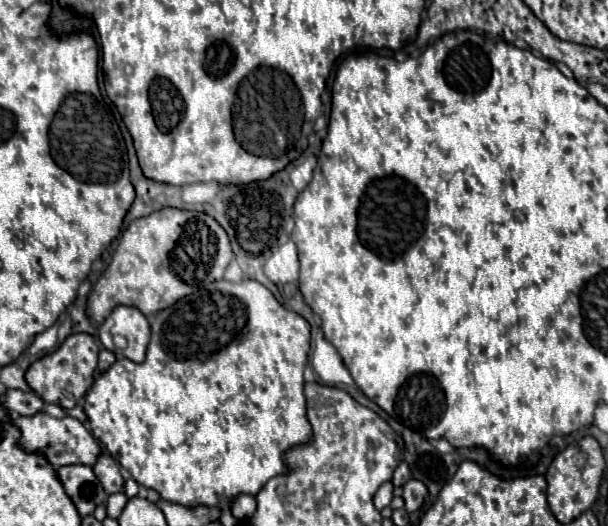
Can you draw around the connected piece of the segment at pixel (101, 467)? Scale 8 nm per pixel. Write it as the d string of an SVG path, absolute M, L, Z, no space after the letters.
M106 453L100 455L98 463L94 465L94 473L100 479L106 495L124 491L124 479L122 479L122 473L120 473L120 463L114 461L110 455L106 455Z

